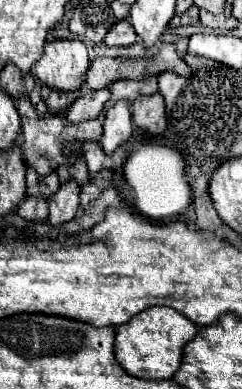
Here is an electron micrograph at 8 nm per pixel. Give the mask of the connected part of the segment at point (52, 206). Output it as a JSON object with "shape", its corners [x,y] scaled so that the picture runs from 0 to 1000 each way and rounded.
{"shape":[[[281,465],[264,476],[248,476],[248,486],[198,506],[198,537],[207,537],[207,573],[215,578],[256,578],[273,568],[289,568],[322,532],[331,532],[331,506],[322,506],[322,470],[314,465]]]}

